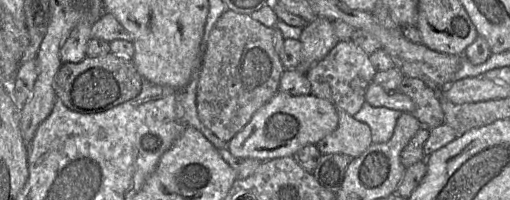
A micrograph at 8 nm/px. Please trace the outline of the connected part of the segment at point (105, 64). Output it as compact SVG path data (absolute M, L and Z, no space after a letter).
M109 53L98 57L86 56L78 63L62 63L54 79L54 89L57 99L70 110L93 114L136 98L142 90L142 80L133 59Z

